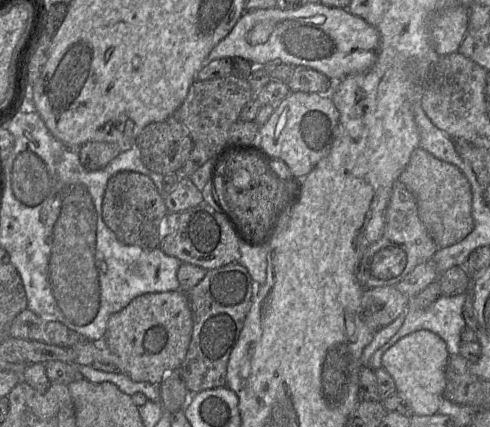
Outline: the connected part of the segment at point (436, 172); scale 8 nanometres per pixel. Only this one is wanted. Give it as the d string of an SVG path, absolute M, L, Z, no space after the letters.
M417 147L399 179L415 196L419 217L438 248L460 242L473 230L471 185L455 165Z

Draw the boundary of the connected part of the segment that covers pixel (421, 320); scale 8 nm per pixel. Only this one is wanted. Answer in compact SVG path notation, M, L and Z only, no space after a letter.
M463 292L455 296L440 296L427 309L420 310L416 308L415 298L410 298L406 310L406 317L400 329L389 339L382 347L377 349L370 358L369 367L373 370L382 367L383 354L393 346L398 340L404 336L421 329L427 329L440 336L447 345L449 354L459 352L461 343L461 331L466 326L466 322L462 315L463 304L466 299L466 293Z

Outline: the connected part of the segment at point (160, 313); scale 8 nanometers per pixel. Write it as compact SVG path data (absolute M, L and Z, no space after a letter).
M185 291L145 293L134 298L122 310L112 314L107 322L103 342L117 357L120 373L127 375L135 382L160 384L164 376L177 369L185 359L193 330L193 318Z

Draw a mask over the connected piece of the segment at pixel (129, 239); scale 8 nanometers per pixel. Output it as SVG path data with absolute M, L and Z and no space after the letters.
M121 171L109 179L102 201L102 217L123 244L144 250L160 248L161 228L167 213L164 198L148 176L134 171Z

